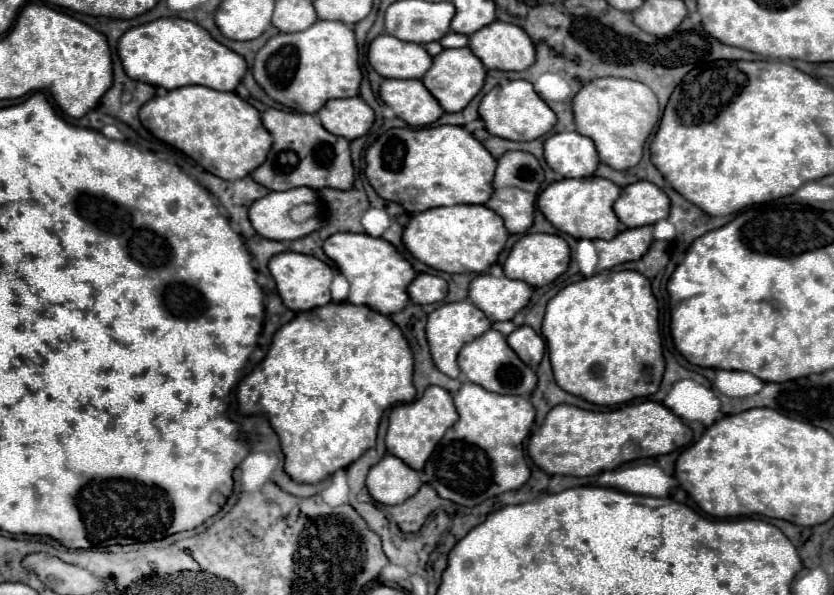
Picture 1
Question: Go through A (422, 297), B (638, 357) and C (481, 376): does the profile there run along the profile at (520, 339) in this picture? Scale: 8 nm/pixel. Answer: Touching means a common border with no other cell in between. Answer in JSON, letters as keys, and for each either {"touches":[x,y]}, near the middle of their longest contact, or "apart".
{"A":"apart","B":{"touches":[544,341]},"C":{"touches":[518,355]}}

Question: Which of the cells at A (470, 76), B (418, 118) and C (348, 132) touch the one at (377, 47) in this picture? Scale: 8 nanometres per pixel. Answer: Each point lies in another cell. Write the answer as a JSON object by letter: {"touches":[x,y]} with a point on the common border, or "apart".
{"A":{"touches":[428,68]},"B":{"touches":[402,79]},"C":"apart"}

